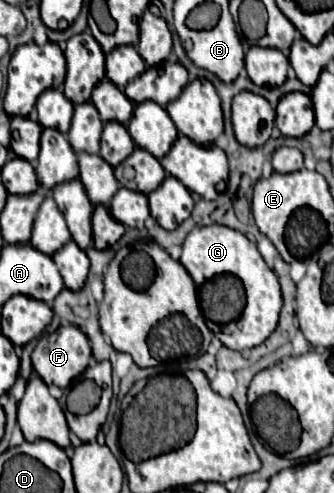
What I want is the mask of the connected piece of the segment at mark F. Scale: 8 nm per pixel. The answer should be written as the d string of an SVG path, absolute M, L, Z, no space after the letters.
M73 324L69 326L59 326L53 334L43 334L31 354L33 360L33 368L37 370L37 374L51 386L59 386L59 388L67 388L71 384L71 380L75 376L79 376L91 358L91 346L87 336Z

